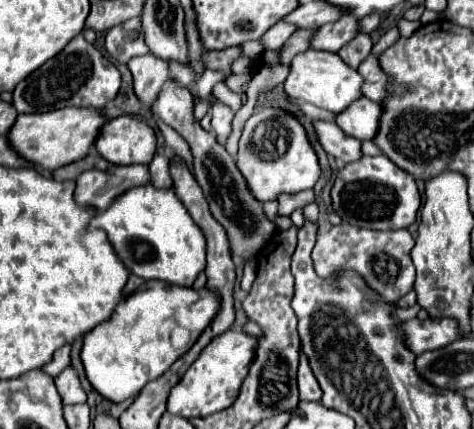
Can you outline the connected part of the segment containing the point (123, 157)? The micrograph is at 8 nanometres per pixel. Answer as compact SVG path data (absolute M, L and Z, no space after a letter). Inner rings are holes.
M124 115L102 127L94 147L112 165L148 165L156 153L156 133L148 123Z

